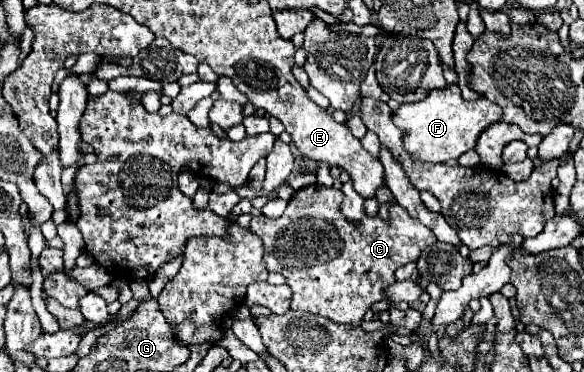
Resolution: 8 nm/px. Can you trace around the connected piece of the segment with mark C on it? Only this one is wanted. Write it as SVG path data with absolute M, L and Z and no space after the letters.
M308 185L300 191L296 191L296 197L288 201L286 211L278 219L268 219L264 215L252 217L250 231L256 233L264 241L266 251L266 267L268 271L278 271L286 277L288 287L292 289L292 309L316 313L322 317L328 317L334 323L350 323L360 325L364 313L378 301L386 299L384 289L392 283L396 283L394 271L410 261L418 261L422 249L428 245L438 243L434 233L422 225L418 219L410 217L406 209L400 205L390 207L390 223L384 223L380 215L370 217L366 215L360 225L352 225L344 219L340 211L340 203L344 199L344 193L334 187L322 187L322 185Z

